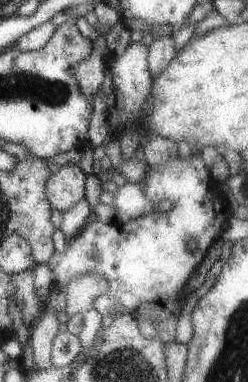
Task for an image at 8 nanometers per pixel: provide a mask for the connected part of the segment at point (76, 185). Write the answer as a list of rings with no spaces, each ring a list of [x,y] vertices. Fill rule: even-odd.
[[[62,165],[50,172],[44,184],[46,201],[52,209],[64,213],[84,195],[86,175],[76,165]]]

